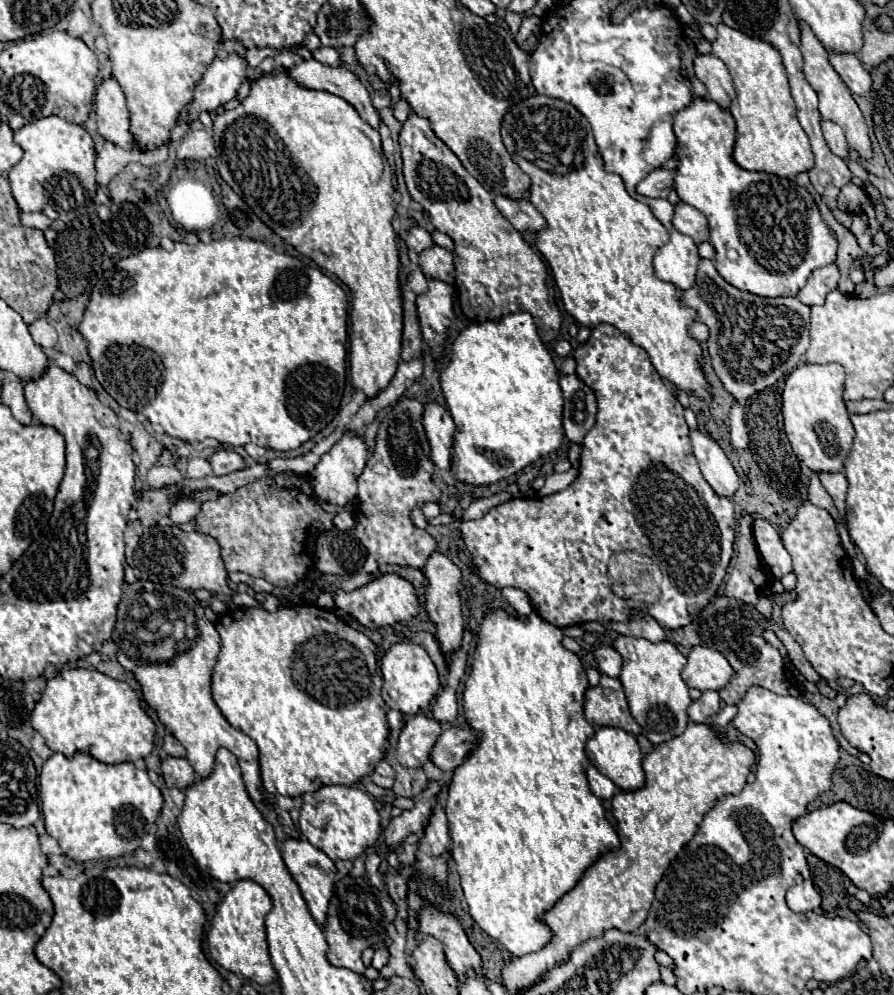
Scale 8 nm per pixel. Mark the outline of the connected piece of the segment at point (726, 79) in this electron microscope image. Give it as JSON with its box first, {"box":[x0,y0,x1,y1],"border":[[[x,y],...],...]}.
{"box":[694,55,736,109],"border":[[[700,55],[694,59],[694,71],[696,77],[706,85],[708,99],[718,103],[722,109],[728,109],[736,97],[736,91],[726,65],[714,55]]]}

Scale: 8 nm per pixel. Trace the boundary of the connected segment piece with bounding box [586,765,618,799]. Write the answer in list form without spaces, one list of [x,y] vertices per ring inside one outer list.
[[[594,765],[588,767],[586,775],[588,775],[590,789],[592,789],[592,793],[594,793],[596,797],[600,797],[600,799],[612,799],[612,797],[618,793],[616,785],[614,785],[606,775],[602,775]]]

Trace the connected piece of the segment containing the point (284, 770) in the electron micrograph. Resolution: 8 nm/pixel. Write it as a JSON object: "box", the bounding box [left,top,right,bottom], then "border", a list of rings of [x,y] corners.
{"box":[212,605,388,797],"border":[[[294,605],[280,607],[278,611],[270,613],[266,609],[254,607],[254,609],[232,609],[226,615],[222,615],[216,623],[216,629],[222,637],[222,649],[218,653],[218,661],[212,675],[212,695],[228,723],[248,737],[252,737],[260,749],[260,769],[262,769],[263,788],[270,795],[288,795],[288,797],[300,797],[304,793],[314,793],[322,785],[354,785],[362,777],[372,775],[376,763],[384,757],[384,743],[388,737],[388,721],[386,721],[386,705],[380,697],[382,687],[382,673],[376,661],[376,655],[372,649],[376,645],[360,631],[346,625],[332,610],[306,605]]]}

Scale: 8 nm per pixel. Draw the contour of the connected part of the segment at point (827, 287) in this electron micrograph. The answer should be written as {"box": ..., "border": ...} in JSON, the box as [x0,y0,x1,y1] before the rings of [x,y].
{"box":[798,263,840,307],"border":[[[834,263],[822,267],[822,269],[816,269],[810,273],[804,289],[798,291],[798,299],[810,307],[822,305],[826,295],[838,287],[838,279],[840,279],[840,275],[838,275],[838,267]]]}

